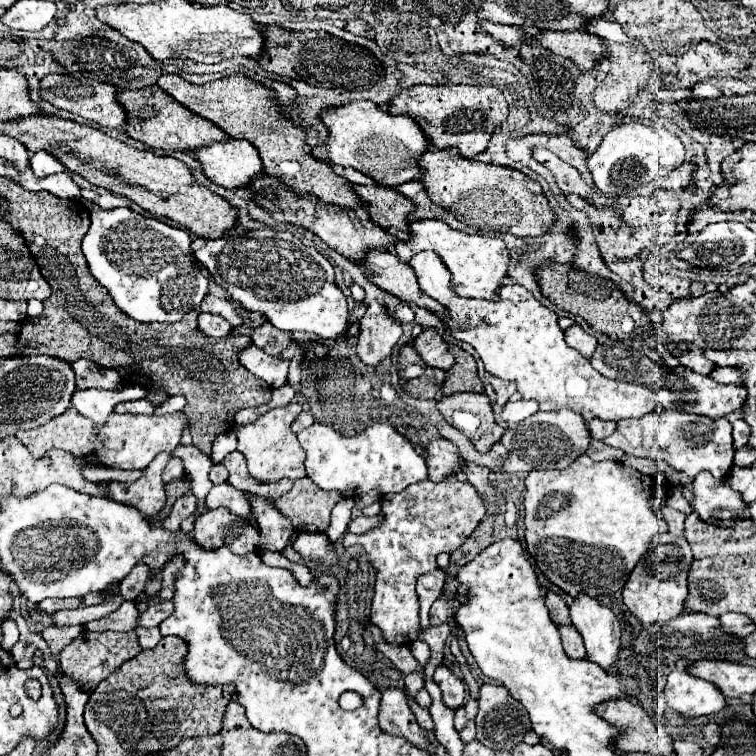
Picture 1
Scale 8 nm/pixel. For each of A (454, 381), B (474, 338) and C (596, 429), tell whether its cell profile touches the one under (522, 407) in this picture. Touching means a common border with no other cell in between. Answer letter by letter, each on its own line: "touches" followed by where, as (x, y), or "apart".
A: apart
B: touches (535, 400)
C: apart

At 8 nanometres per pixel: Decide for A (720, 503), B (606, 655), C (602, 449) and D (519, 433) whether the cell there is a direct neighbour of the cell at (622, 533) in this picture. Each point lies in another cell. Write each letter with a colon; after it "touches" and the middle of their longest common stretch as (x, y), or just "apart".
A: apart
B: touches (586, 595)
C: touches (601, 460)
D: touches (554, 468)

